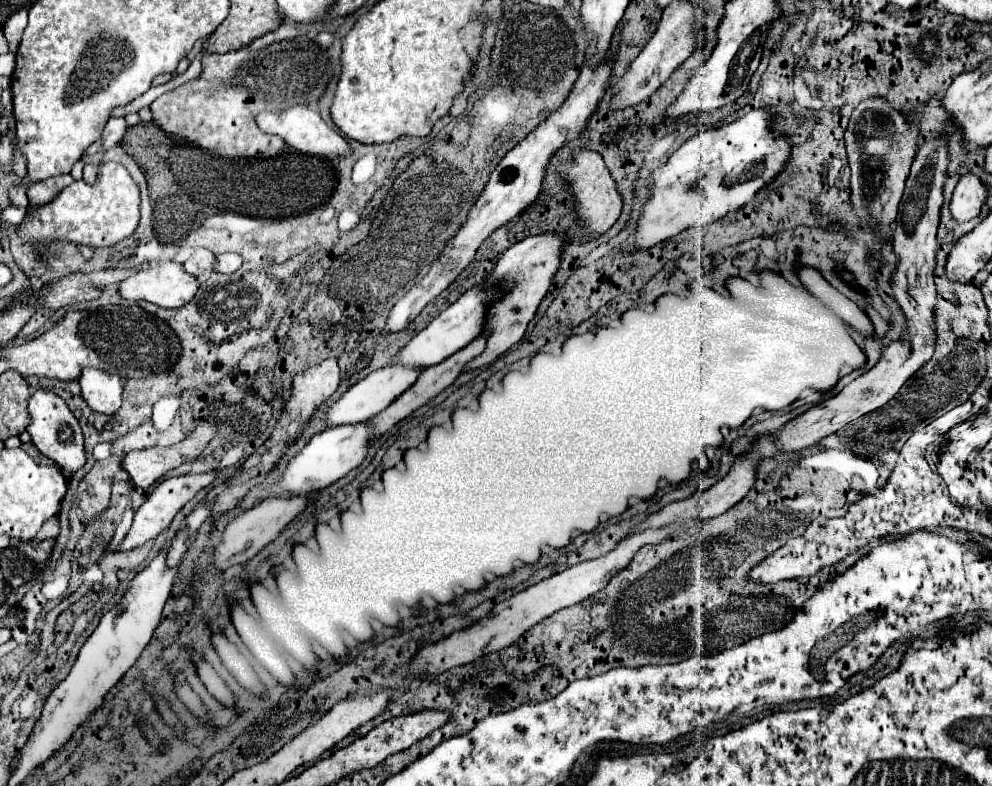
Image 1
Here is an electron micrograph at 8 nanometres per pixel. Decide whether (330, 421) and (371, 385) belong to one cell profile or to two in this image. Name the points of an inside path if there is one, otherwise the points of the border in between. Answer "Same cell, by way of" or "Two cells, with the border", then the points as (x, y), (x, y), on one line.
Same cell, by way of (350, 405)

